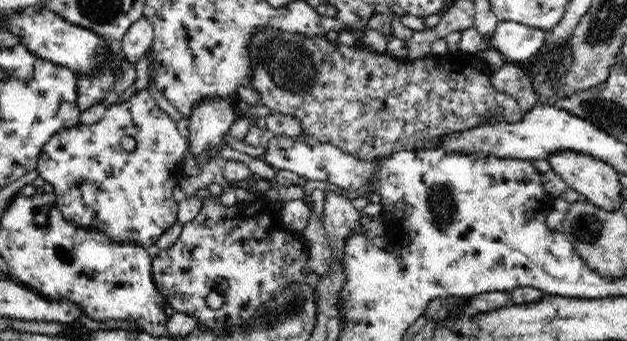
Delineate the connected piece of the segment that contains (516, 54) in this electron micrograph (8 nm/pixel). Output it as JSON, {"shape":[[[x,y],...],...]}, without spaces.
{"shape":[[[499,21],[494,32],[493,48],[508,62],[518,64],[532,58],[545,47],[547,32],[516,22]]]}

